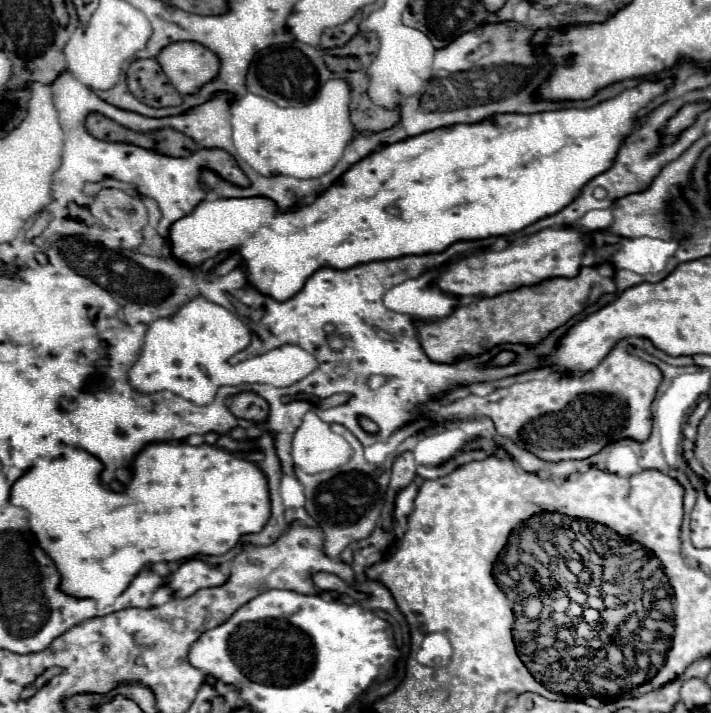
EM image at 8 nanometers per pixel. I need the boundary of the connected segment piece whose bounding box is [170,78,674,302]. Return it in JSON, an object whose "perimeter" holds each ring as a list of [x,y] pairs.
{"perimeter":[[[664,78],[664,80],[644,80],[640,82],[636,88],[626,88],[622,94],[608,98],[592,108],[562,108],[562,110],[550,110],[550,112],[534,112],[534,114],[496,114],[490,118],[484,118],[482,122],[474,122],[474,124],[454,124],[454,126],[446,126],[446,128],[438,128],[432,132],[424,132],[420,136],[412,136],[408,140],[396,142],[396,144],[388,144],[380,150],[376,150],[374,154],[370,154],[368,158],[360,160],[358,164],[354,164],[340,180],[338,184],[334,184],[332,188],[328,188],[324,194],[320,194],[314,204],[300,208],[300,210],[288,210],[288,212],[280,212],[276,208],[276,204],[268,198],[218,198],[218,200],[204,200],[200,202],[192,214],[180,218],[176,224],[172,224],[172,232],[170,232],[170,240],[172,240],[172,256],[176,256],[178,260],[184,260],[184,264],[192,264],[192,266],[200,266],[204,264],[208,258],[214,258],[218,252],[238,252],[242,256],[242,266],[248,270],[248,280],[252,286],[256,286],[262,294],[272,296],[274,300],[288,300],[292,298],[296,292],[300,292],[300,288],[304,286],[304,282],[308,280],[308,276],[312,276],[312,272],[316,272],[316,268],[322,268],[324,264],[328,264],[330,268],[352,268],[356,264],[362,262],[372,262],[372,260],[386,260],[386,258],[400,258],[400,256],[408,256],[408,254],[436,254],[446,250],[450,244],[460,242],[460,240],[478,240],[478,238],[490,238],[490,236],[506,236],[512,232],[518,232],[530,224],[534,224],[540,218],[552,216],[556,212],[560,212],[560,208],[568,206],[580,192],[582,188],[596,178],[600,172],[606,172],[612,164],[614,158],[620,150],[620,146],[624,144],[624,140],[636,130],[636,126],[640,124],[638,112],[642,108],[646,108],[650,102],[654,102],[660,94],[664,94],[670,86],[672,86],[672,78]]]}

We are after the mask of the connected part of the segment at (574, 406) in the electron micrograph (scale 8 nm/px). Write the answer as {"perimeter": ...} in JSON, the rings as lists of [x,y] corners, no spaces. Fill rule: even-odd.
{"perimeter":[[[618,342],[612,348],[612,352],[594,370],[588,370],[586,374],[564,376],[556,367],[544,367],[516,375],[509,382],[512,386],[500,388],[484,398],[466,396],[456,402],[442,404],[438,412],[430,412],[428,416],[440,424],[486,416],[494,422],[494,428],[500,436],[512,440],[518,448],[532,452],[544,462],[586,460],[598,454],[604,446],[618,440],[634,440],[634,442],[648,440],[650,428],[652,428],[650,404],[656,396],[658,384],[662,382],[662,372],[658,366],[628,352],[628,342]]]}

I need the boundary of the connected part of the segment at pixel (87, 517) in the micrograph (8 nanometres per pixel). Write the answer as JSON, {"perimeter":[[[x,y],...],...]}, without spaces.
{"perimeter":[[[152,442],[148,444],[134,460],[134,476],[130,480],[130,484],[124,486],[122,492],[112,492],[110,488],[104,488],[96,470],[100,462],[92,456],[86,458],[84,466],[78,460],[72,458],[54,458],[54,460],[42,460],[40,464],[36,464],[34,468],[30,468],[20,480],[16,480],[16,484],[12,486],[12,494],[10,500],[12,504],[28,510],[30,518],[30,526],[36,526],[36,538],[40,540],[40,546],[52,556],[64,584],[60,584],[60,588],[64,588],[64,592],[68,592],[70,596],[80,596],[80,598],[90,598],[94,602],[98,602],[100,608],[106,608],[110,604],[114,604],[116,596],[120,596],[120,592],[124,592],[124,588],[128,588],[128,584],[132,582],[132,578],[136,576],[136,572],[140,572],[140,568],[148,568],[156,562],[174,562],[174,560],[188,560],[194,558],[198,554],[226,554],[228,550],[232,550],[240,536],[244,534],[252,534],[252,532],[260,532],[268,518],[270,518],[270,496],[268,496],[268,478],[266,474],[260,470],[260,466],[256,466],[252,460],[248,458],[240,458],[234,456],[222,448],[210,446],[210,444],[200,444],[200,446],[190,446],[188,442]]]}

